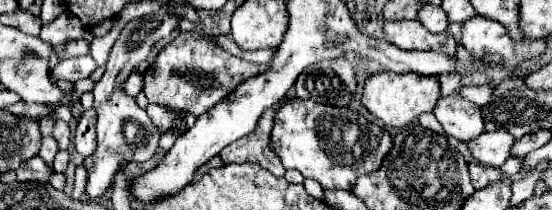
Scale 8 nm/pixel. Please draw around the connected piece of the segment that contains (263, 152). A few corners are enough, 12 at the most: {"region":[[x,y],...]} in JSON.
{"region":[[264,112],[254,132],[232,142],[220,153],[222,161],[256,162],[274,176],[286,168],[268,148],[272,116]]}

